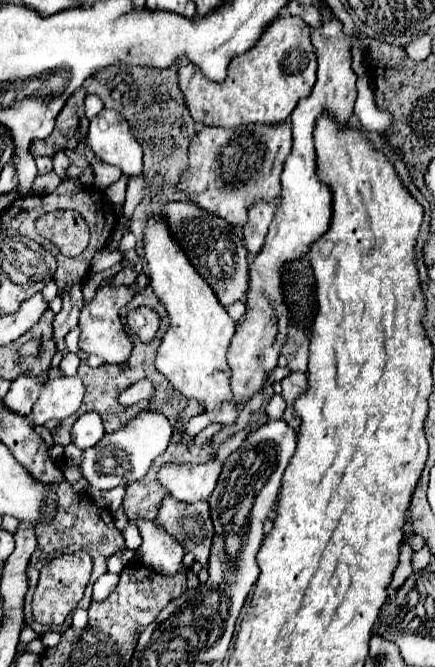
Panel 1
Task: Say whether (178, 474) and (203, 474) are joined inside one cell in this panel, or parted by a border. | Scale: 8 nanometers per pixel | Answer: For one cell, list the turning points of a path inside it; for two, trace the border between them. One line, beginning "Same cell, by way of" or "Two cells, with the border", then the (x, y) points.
Same cell, by way of (198, 475)

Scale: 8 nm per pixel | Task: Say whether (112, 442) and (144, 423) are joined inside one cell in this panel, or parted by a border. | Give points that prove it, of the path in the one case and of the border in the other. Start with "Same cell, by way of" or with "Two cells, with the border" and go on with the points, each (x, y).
Same cell, by way of (129, 438)

